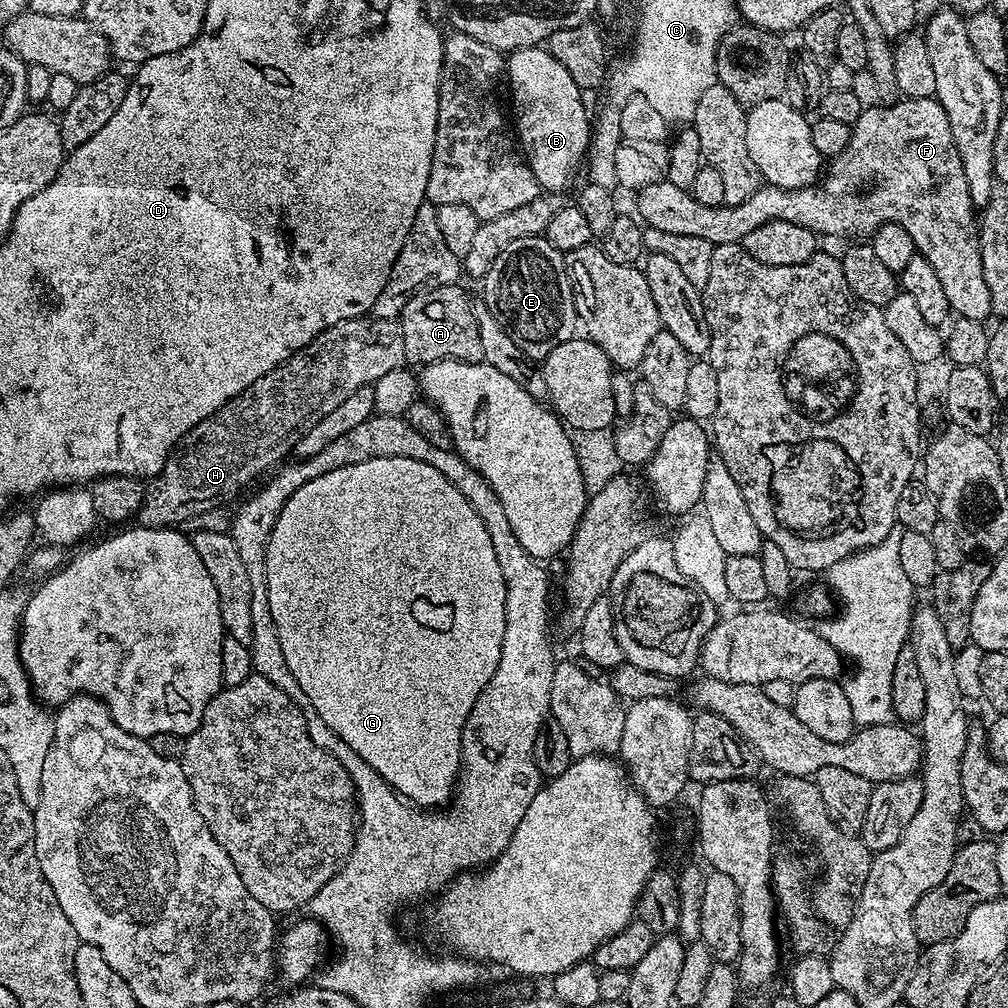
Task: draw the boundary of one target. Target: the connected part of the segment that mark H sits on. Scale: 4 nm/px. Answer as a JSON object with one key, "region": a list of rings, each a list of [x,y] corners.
{"region":[[[369,314],[360,316],[357,320],[343,320],[322,330],[322,334],[315,336],[302,350],[270,370],[270,374],[258,378],[258,382],[246,386],[242,394],[223,404],[214,414],[210,414],[210,418],[198,422],[198,426],[190,429],[177,442],[164,459],[160,473],[147,481],[138,517],[139,527],[184,526],[182,524],[187,520],[192,520],[219,504],[230,503],[251,480],[259,481],[267,468],[275,469],[285,459],[283,456],[295,449],[306,430],[326,418],[326,414],[334,411],[344,399],[350,398],[354,390],[375,384],[378,378],[382,378],[382,374],[387,374],[390,370],[405,367],[405,354],[406,346],[402,346],[399,319],[387,320]]]}

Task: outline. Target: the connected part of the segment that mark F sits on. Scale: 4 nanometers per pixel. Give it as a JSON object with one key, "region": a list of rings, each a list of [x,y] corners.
{"region":[[[914,97],[897,99],[894,104],[884,104],[883,106],[868,106],[861,111],[860,117],[857,118],[855,124],[852,125],[852,133],[850,134],[850,142],[846,146],[846,150],[842,150],[842,154],[831,157],[829,166],[823,173],[822,179],[813,184],[810,188],[774,188],[771,186],[762,186],[756,192],[752,192],[746,202],[741,204],[721,204],[720,206],[702,206],[702,202],[698,202],[692,196],[691,191],[686,188],[679,188],[668,181],[667,178],[648,184],[644,188],[639,189],[635,193],[636,208],[639,219],[645,225],[654,230],[666,230],[666,234],[690,234],[690,238],[706,238],[706,242],[710,242],[713,246],[718,244],[740,244],[746,238],[746,234],[750,234],[750,230],[754,230],[758,226],[762,226],[768,220],[786,220],[794,222],[800,226],[806,226],[811,232],[824,236],[856,236],[852,238],[864,238],[869,234],[877,232],[884,224],[900,224],[906,234],[910,234],[910,238],[914,238],[914,246],[917,253],[926,258],[926,262],[930,262],[930,266],[934,266],[934,274],[938,274],[938,279],[942,282],[942,290],[946,293],[946,302],[949,309],[957,317],[965,316],[971,320],[981,322],[987,321],[992,316],[992,307],[990,306],[990,289],[986,286],[986,278],[982,276],[982,254],[980,253],[980,229],[978,227],[978,216],[974,211],[974,205],[970,198],[970,190],[967,186],[966,171],[963,170],[962,158],[955,148],[954,135],[951,134],[951,123],[947,118],[946,110],[939,104],[938,100],[933,97]]]}

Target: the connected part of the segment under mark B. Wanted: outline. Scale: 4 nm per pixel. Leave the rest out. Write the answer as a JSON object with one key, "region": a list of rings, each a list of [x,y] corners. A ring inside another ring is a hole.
{"region":[[[537,46],[534,48],[520,48],[518,51],[511,53],[506,60],[506,84],[512,87],[512,104],[516,107],[516,124],[514,120],[514,132],[518,137],[519,143],[522,145],[523,155],[526,157],[526,163],[530,166],[530,170],[534,170],[534,178],[538,178],[541,189],[548,194],[563,193],[563,188],[571,182],[576,176],[576,171],[581,171],[582,165],[585,163],[588,154],[588,141],[590,139],[590,112],[588,116],[588,108],[584,105],[582,97],[582,89],[576,85],[574,78],[570,78],[570,73],[562,66],[562,62],[558,62],[558,58],[554,58],[548,53],[547,47]]]}

